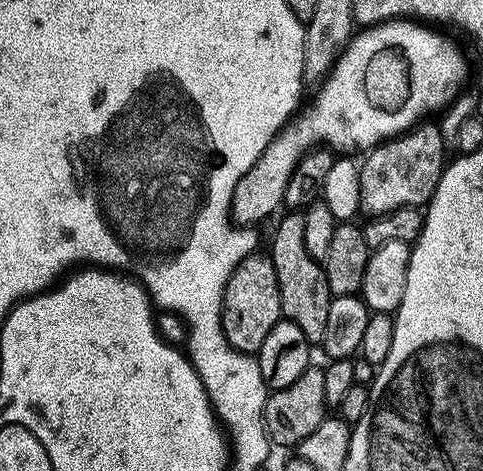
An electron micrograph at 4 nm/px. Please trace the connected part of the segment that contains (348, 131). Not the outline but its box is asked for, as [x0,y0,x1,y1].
[233,20,467,226]

